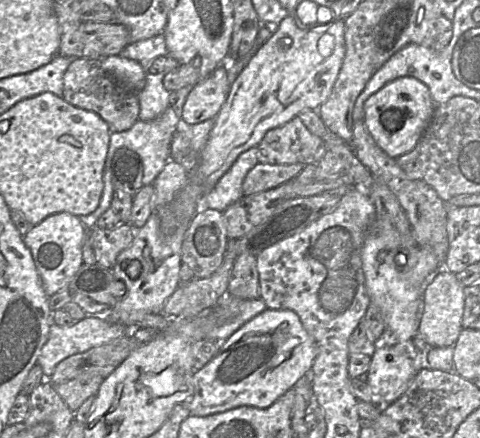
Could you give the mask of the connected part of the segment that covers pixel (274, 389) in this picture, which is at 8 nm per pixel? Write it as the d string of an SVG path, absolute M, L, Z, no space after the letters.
M266 308L225 341L220 342L215 356L200 370L194 370L194 393L183 403L190 414L195 416L207 416L239 406L267 408L310 372L316 355L317 345L295 312L289 309Z

